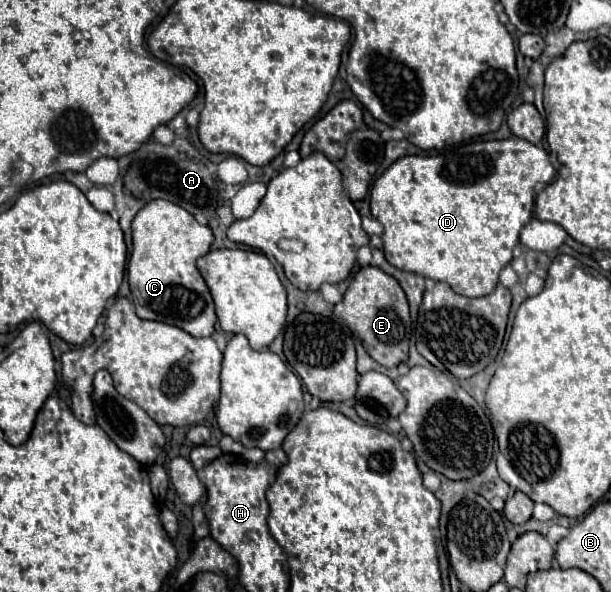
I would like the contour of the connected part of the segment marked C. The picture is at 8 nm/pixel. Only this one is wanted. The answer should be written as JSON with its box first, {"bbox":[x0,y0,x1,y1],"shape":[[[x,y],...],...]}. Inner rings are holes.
{"bbox":[128,200,216,336],"shape":[[[152,200],[148,202],[132,220],[132,256],[128,262],[128,282],[132,292],[132,302],[136,306],[136,314],[144,320],[158,320],[166,324],[174,324],[186,330],[192,336],[212,336],[216,324],[214,302],[210,290],[196,268],[196,260],[208,254],[214,242],[214,234],[208,226],[196,222],[196,218],[184,208],[176,206],[168,200]]]}

